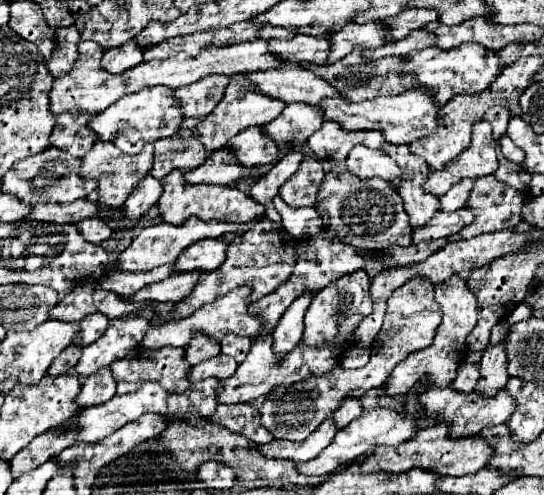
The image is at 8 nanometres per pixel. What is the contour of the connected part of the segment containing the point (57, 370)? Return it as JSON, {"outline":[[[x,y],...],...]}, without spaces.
{"outline":[[[68,346],[68,350],[64,350],[48,368],[48,376],[60,376],[60,374],[68,374],[70,368],[76,366],[76,362],[80,360],[82,348],[80,346]]]}

